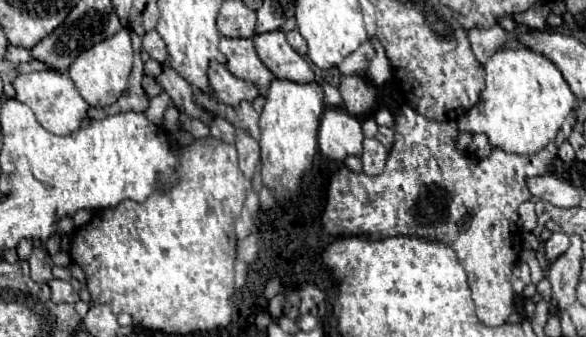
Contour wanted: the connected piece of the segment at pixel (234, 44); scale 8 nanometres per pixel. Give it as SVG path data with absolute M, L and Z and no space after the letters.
M221 38L219 50L227 56L227 68L233 76L241 80L251 80L261 94L267 94L273 74L269 68L259 60L253 40L245 38Z

